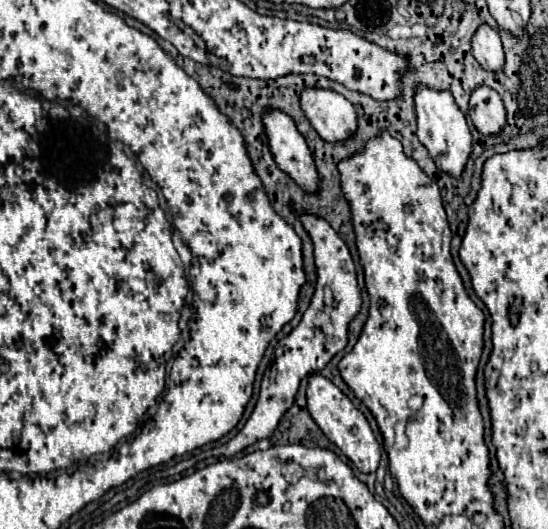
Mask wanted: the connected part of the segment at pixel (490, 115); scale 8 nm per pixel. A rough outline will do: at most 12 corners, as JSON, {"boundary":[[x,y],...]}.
{"boundary":[[488,86],[470,98],[470,118],[482,136],[500,134],[506,110]]}

